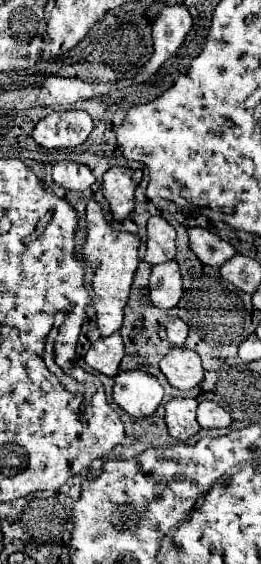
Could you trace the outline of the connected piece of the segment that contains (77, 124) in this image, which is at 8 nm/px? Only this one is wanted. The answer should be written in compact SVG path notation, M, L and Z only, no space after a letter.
M55 110L37 122L33 140L43 148L75 148L87 140L93 120L85 110Z

